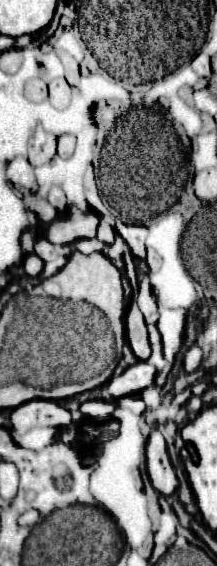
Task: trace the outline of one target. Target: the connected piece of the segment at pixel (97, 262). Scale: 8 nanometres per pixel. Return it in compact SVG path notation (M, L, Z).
M73 252L73 262L67 262L59 274L47 278L45 286L45 296L53 298L67 298L73 302L89 302L91 306L97 306L99 312L103 312L103 318L107 316L111 330L113 330L116 349L116 363L123 356L123 314L125 314L125 304L123 304L123 286L121 286L121 272L115 268L115 264L101 252L95 254L81 254Z

